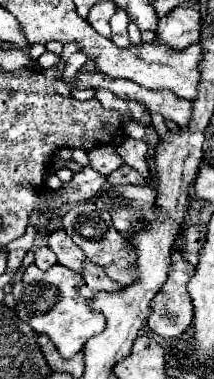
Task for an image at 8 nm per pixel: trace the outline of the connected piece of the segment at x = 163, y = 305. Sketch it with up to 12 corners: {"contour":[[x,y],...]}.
{"contour":[[181,252],[151,300],[149,328],[181,336],[193,322],[187,282],[195,266]]}

